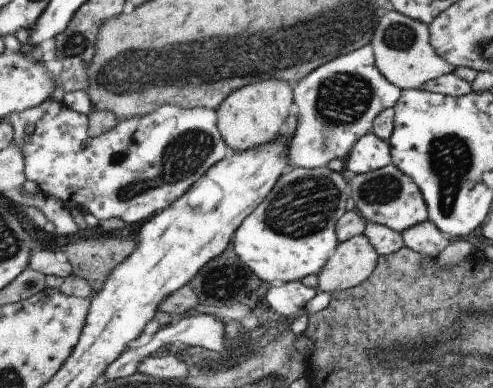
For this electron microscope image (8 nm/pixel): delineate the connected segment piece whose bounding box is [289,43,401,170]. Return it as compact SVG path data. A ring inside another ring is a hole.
M369 43L319 66L319 70L313 70L294 89L294 103L298 107L298 126L290 144L289 166L313 170L325 168L327 163L333 159L343 161L349 156L353 147L371 132L375 116L395 105L400 92L383 78L379 70L376 70L373 48Z

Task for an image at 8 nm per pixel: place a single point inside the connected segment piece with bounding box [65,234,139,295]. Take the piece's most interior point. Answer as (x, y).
(93, 259)

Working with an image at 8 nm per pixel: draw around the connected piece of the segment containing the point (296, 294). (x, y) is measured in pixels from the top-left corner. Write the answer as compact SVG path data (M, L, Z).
M287 282L272 286L266 293L265 302L277 313L293 317L303 313L305 306L317 292L303 282Z

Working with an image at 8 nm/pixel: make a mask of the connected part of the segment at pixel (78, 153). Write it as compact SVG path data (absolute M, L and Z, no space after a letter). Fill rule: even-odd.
M52 97L36 108L25 110L25 112L15 112L8 120L13 124L13 128L15 128L14 144L23 146L23 154L25 154L25 159L27 160L25 174L29 181L36 183L44 194L52 196L52 198L57 196L67 208L73 206L80 211L90 213L97 220L117 218L122 220L127 226L131 224L141 224L141 222L147 223L157 214L168 210L199 181L199 178L202 178L215 164L225 160L231 152L231 149L226 145L219 131L218 112L206 107L189 109L176 105L161 106L161 108L157 108L157 110L151 112L151 114L141 114L141 116L133 116L133 118L121 120L115 129L110 132L105 132L105 134L101 134L101 136L97 136L97 138L91 138L91 134L89 134L89 116L75 112L73 108L65 106L65 104L59 102L59 100L56 102ZM26 125L34 125L35 130L31 136L25 132Z

